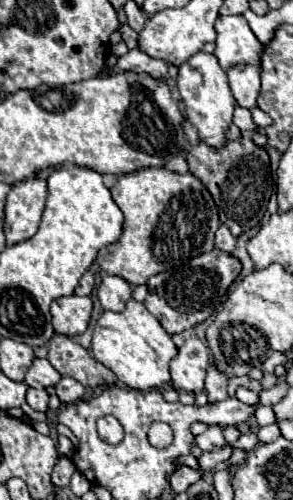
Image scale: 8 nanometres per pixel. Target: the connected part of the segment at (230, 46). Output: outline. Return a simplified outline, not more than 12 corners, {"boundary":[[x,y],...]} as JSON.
{"boundary":[[243,16],[215,22],[215,56],[227,70],[261,64],[263,44]]}

